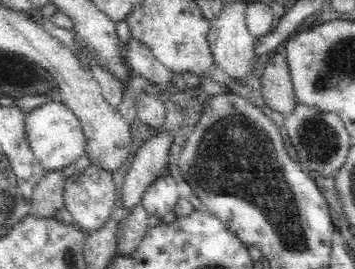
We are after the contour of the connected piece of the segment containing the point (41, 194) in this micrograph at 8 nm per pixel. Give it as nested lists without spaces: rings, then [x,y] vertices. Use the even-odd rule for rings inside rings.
[[[49,171],[34,190],[30,213],[35,218],[54,218],[64,206],[65,178],[61,171]]]

